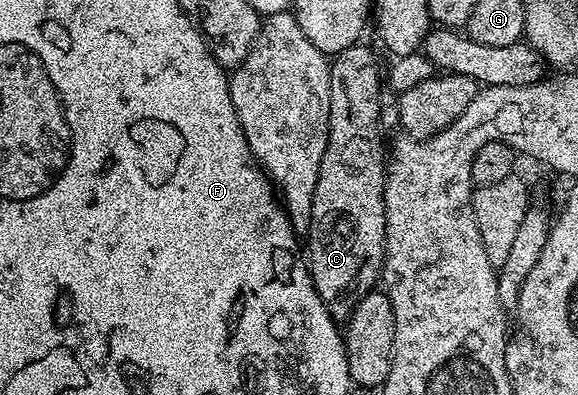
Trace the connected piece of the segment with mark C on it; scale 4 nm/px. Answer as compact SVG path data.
M356 43L345 51L334 54L330 62L329 79L329 139L327 150L317 175L317 187L313 191L311 219L305 230L305 257L309 262L311 278L317 295L325 303L332 319L346 323L357 303L366 293L376 288L383 271L385 251L385 145L378 117L378 93L381 88L381 69L375 62L375 53L364 43Z

